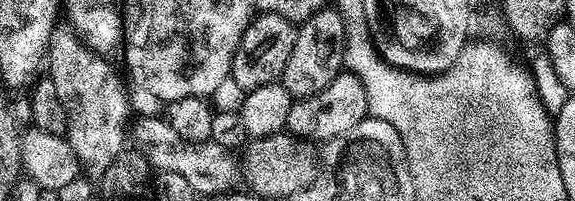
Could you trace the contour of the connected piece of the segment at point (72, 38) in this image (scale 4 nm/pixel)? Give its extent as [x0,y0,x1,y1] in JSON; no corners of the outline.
[47,29,131,180]

